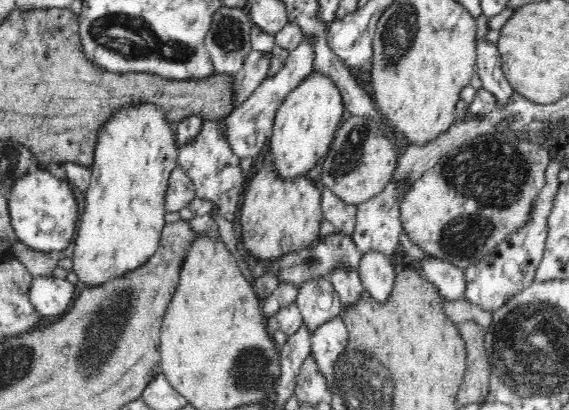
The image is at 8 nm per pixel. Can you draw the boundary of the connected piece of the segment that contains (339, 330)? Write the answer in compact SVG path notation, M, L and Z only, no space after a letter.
M341 316L327 320L323 325L316 327L315 331L312 331L310 353L317 360L321 372L327 380L329 392L333 391L334 365L347 345L347 326Z

